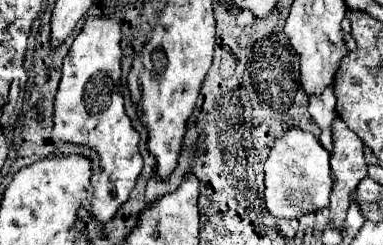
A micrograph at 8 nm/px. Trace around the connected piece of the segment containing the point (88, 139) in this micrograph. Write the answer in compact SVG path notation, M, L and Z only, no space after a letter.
M87 17L81 33L63 59L63 75L55 95L53 137L65 143L93 147L101 157L103 173L95 187L89 211L99 221L109 221L115 211L129 199L131 189L143 169L139 153L139 133L125 115L123 95L119 89L121 75L121 27L111 17Z

